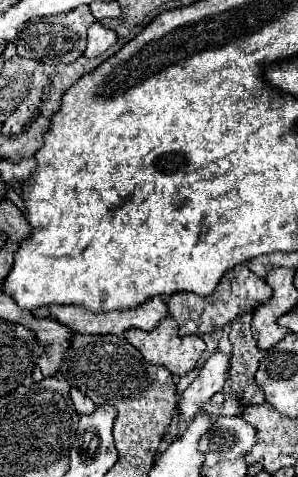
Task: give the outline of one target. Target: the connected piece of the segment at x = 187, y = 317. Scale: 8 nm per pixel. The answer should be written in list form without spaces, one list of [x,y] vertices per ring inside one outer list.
[[[238,264],[222,276],[214,294],[210,294],[210,296],[198,296],[198,294],[192,294],[192,292],[172,294],[170,300],[168,300],[168,310],[170,310],[170,316],[178,322],[180,334],[200,336],[200,334],[212,332],[216,326],[224,326],[228,322],[232,322],[242,312],[252,312],[258,304],[266,302],[270,296],[272,296],[272,290],[264,282],[264,278],[258,278],[244,264]]]

